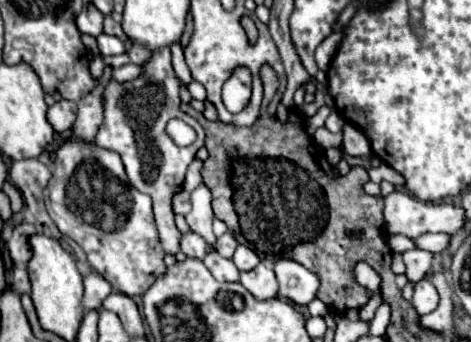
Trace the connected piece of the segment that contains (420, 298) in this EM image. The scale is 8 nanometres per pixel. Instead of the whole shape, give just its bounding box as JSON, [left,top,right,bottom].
[412,278,438,316]

